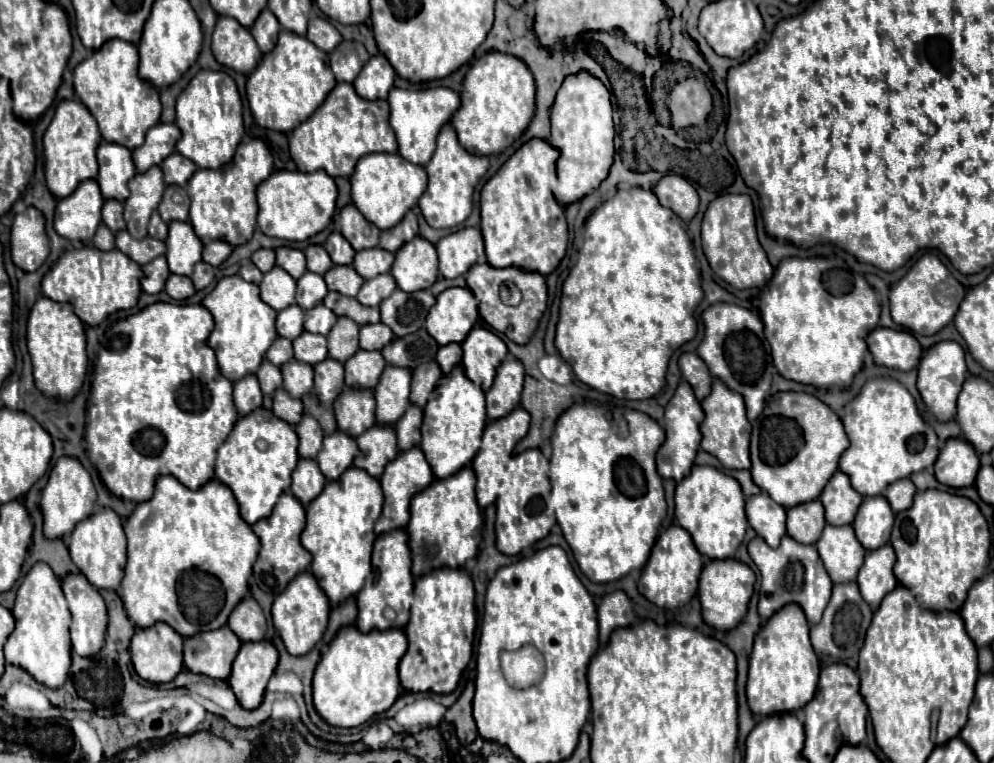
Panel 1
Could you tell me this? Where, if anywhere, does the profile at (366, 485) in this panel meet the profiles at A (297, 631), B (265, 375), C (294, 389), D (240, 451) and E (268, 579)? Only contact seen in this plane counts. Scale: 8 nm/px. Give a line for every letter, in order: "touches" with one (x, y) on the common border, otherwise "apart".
A: touches (321, 588)
B: apart
C: apart
D: apart
E: touches (302, 543)

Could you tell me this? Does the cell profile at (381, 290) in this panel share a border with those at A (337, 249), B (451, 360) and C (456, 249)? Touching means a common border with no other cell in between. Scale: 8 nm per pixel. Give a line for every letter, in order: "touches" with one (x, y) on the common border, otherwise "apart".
A: apart
B: apart
C: apart

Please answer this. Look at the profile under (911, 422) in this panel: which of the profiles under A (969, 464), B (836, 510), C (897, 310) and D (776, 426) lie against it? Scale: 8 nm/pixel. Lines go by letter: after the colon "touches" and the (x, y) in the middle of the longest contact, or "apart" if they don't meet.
A: touches (936, 457)
B: touches (850, 482)
C: apart
D: touches (848, 440)

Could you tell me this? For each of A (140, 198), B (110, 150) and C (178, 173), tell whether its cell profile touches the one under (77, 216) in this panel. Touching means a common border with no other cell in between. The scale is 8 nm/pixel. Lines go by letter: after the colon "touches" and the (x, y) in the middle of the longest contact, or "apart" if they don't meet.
A: apart
B: touches (100, 190)
C: apart

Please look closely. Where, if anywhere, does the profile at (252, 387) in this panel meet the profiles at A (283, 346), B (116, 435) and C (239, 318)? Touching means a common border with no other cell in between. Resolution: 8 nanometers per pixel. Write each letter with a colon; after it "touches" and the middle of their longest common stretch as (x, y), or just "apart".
A: apart
B: touches (233, 400)
C: touches (244, 376)

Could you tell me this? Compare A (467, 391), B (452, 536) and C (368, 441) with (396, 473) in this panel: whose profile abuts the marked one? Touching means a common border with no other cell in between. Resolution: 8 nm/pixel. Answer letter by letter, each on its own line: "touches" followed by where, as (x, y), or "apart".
A: touches (427, 461)
B: touches (412, 499)
C: touches (387, 464)

